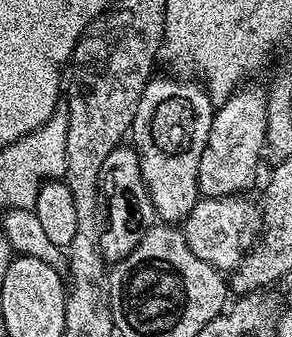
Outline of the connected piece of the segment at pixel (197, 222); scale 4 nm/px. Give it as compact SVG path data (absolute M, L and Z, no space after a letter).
M233 196L231 198L201 197L196 207L189 212L182 223L184 239L198 256L198 260L206 260L206 264L216 267L221 272L231 272L240 263L246 251L253 245L252 225L257 225L258 210L247 202L247 197Z

